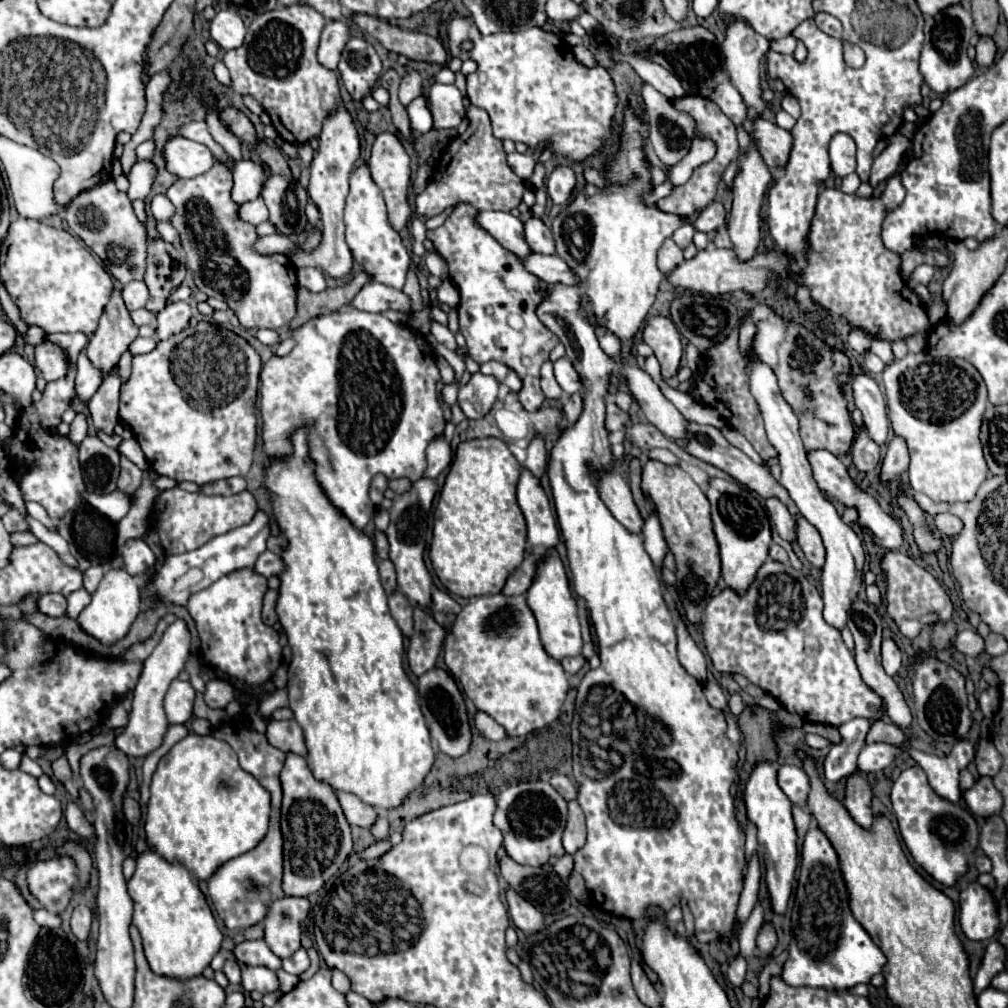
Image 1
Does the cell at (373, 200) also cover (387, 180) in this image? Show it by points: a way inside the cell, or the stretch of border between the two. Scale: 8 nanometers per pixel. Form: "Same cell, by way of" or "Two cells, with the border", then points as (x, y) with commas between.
Two cells, with the border (367, 163), (374, 182), (384, 195), (390, 224), (397, 231), (401, 232)

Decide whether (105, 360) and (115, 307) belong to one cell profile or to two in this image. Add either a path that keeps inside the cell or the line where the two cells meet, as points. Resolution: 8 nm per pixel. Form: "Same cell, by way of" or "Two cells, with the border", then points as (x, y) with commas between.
Same cell, by way of (111, 332)

